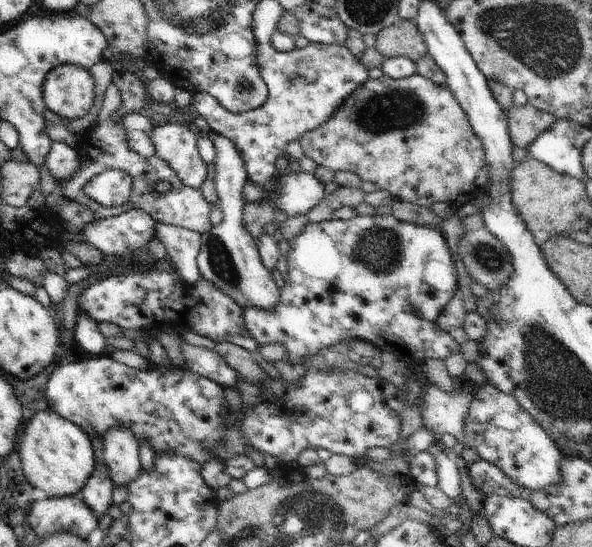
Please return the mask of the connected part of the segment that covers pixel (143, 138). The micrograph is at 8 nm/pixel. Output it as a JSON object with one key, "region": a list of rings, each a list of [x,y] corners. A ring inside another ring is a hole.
{"region":[[[148,112],[128,113],[122,115],[122,124],[128,134],[128,146],[142,158],[150,158],[155,155],[154,144],[150,140],[150,134],[154,130],[154,121]]]}

